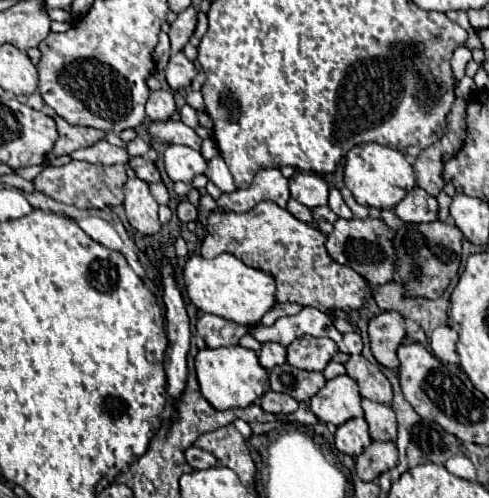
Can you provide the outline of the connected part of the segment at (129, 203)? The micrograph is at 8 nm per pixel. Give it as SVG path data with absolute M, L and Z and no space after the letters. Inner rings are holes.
M137 177L129 179L123 187L123 195L125 195L125 203L123 203L125 213L127 213L131 227L135 227L143 235L157 233L161 229L161 223L157 219L159 205L149 193L147 183Z

